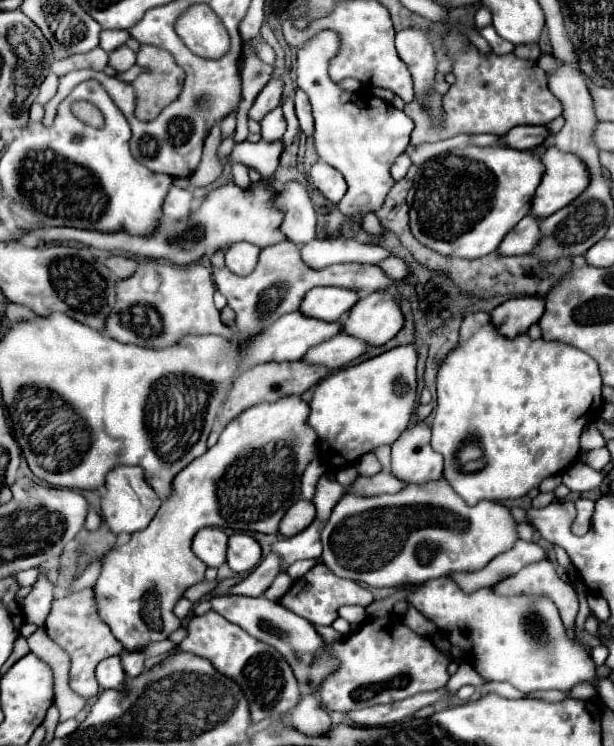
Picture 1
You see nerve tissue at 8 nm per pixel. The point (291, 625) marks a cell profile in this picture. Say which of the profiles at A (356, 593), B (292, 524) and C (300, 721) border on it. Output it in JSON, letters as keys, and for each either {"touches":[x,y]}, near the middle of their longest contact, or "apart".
{"A":{"touches":[296,613]},"B":"apart","C":{"touches":[308,684]}}

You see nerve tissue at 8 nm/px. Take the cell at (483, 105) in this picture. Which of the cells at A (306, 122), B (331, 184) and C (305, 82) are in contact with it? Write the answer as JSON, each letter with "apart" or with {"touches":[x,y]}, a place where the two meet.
{"A":"apart","B":"apart","C":{"touches":[413,123]}}

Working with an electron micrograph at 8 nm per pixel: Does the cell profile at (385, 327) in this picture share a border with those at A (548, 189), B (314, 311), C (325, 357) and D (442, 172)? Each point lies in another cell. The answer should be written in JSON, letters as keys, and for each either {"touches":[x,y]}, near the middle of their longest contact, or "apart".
{"A":"apart","B":{"touches":[349,309]},"C":{"touches":[356,338]},"D":"apart"}

